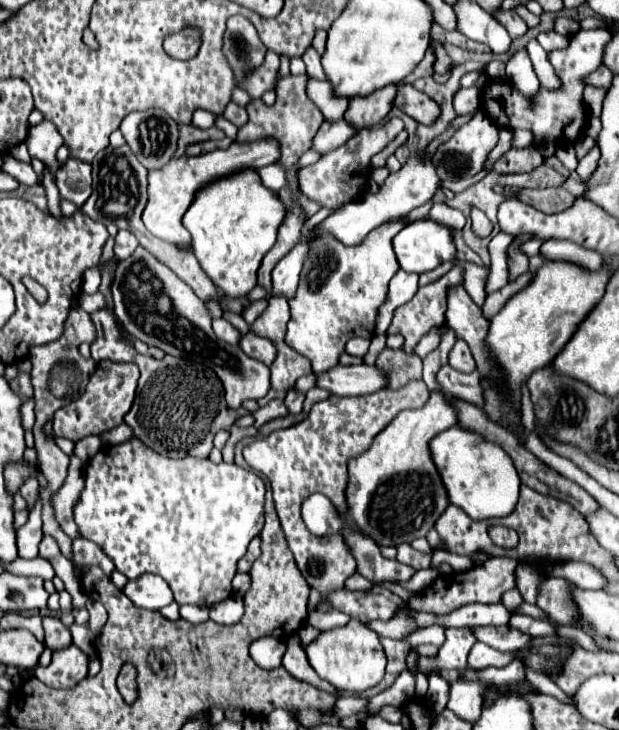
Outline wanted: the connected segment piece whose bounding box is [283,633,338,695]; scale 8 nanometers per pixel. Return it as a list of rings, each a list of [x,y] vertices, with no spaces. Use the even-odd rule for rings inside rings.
[[[295,633],[293,637],[289,637],[287,641],[287,653],[283,655],[283,667],[293,675],[297,677],[299,681],[305,681],[305,683],[311,683],[331,695],[337,693],[337,689],[333,685],[329,685],[327,681],[319,679],[319,675],[311,669],[309,661],[307,661],[307,655],[305,655],[305,649],[303,645],[299,645],[299,635]]]

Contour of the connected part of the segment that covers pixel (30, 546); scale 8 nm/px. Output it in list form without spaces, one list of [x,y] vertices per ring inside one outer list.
[[[41,486],[39,487],[37,505],[29,515],[29,521],[17,529],[17,549],[21,559],[35,559],[37,557],[37,547],[41,543],[41,511],[42,499],[40,496]]]

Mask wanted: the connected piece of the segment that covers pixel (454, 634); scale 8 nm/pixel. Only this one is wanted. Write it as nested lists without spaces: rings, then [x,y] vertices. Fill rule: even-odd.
[[[447,629],[445,631],[447,641],[439,649],[437,659],[421,657],[419,659],[419,669],[427,675],[431,669],[465,669],[467,667],[467,655],[471,647],[477,643],[473,629]]]

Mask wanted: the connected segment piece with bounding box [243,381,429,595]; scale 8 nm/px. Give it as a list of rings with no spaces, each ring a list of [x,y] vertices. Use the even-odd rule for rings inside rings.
[[[411,381],[407,387],[393,391],[385,389],[367,397],[339,397],[331,395],[325,401],[313,405],[309,415],[287,429],[273,431],[261,441],[253,441],[245,447],[245,461],[259,473],[267,475],[273,487],[273,499],[281,529],[287,537],[289,549],[295,555],[297,567],[311,587],[327,595],[341,589],[345,579],[355,573],[355,557],[341,535],[317,537],[307,531],[301,519],[301,503],[313,493],[323,493],[335,503],[335,507],[347,515],[347,461],[369,449],[371,441],[383,431],[403,409],[423,407],[429,399],[429,391],[423,381]]]

